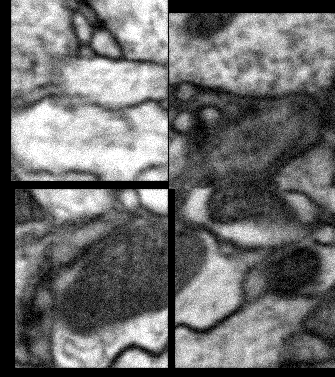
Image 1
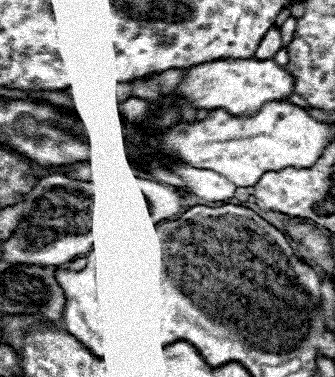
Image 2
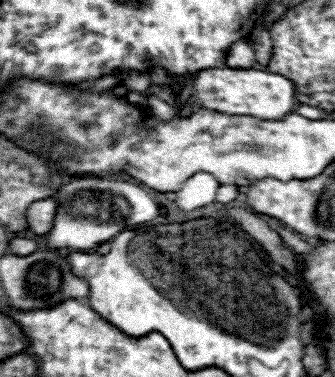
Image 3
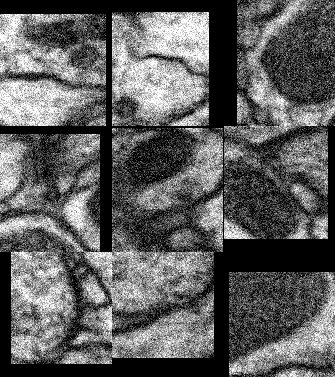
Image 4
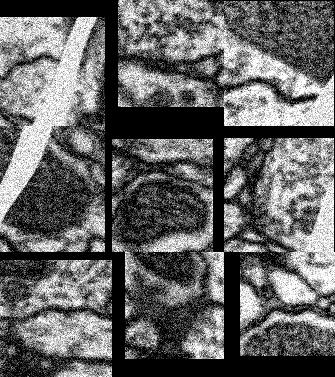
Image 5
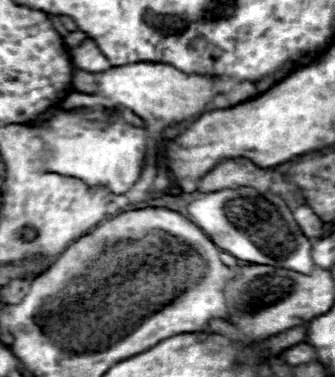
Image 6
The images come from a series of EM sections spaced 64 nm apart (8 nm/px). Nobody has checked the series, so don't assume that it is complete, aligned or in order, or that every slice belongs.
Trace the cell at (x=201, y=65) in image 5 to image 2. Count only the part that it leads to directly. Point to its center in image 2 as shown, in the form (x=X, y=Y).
(x=121, y=92)

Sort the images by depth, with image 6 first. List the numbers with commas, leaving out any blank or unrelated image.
6, 4, 5, 2, 1, 3

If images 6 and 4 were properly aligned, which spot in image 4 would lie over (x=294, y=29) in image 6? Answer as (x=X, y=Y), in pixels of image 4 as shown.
(x=169, y=275)

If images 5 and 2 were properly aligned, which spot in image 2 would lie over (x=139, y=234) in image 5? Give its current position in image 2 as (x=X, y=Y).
(x=36, y=247)

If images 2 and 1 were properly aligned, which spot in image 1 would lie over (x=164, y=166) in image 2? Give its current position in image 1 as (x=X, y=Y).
(x=185, y=181)

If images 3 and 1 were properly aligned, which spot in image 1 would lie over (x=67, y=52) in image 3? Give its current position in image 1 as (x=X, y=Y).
(x=269, y=66)

